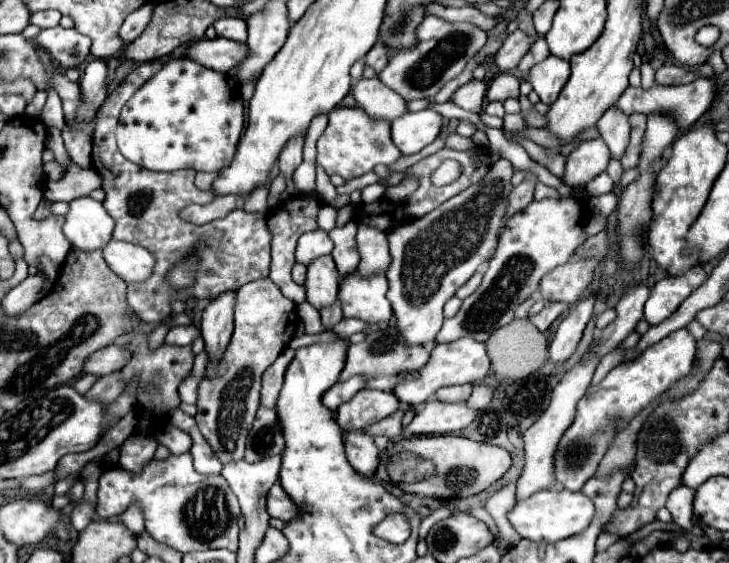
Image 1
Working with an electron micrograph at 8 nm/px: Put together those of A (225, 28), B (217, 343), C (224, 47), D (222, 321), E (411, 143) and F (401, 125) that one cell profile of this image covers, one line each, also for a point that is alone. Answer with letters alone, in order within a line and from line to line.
A
B D
C
E F

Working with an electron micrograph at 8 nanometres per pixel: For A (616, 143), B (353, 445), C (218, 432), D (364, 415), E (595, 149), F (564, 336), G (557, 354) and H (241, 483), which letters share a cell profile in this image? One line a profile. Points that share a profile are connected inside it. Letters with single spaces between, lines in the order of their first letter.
A
B
C
D
E
F G
H

